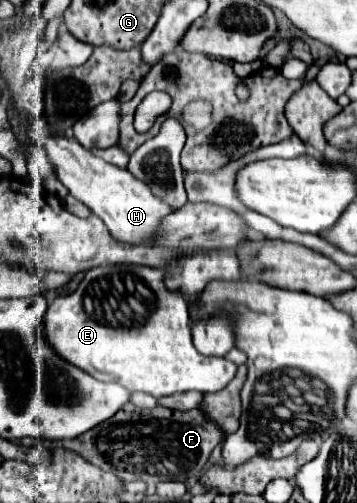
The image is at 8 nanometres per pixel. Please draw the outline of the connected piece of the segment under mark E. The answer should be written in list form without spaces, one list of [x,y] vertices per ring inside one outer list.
[[[105,265],[89,269],[75,293],[49,305],[45,331],[55,351],[69,363],[89,375],[109,375],[129,391],[145,391],[157,399],[193,389],[213,393],[237,373],[235,363],[201,355],[195,349],[187,303],[163,287],[163,275],[155,267]]]

